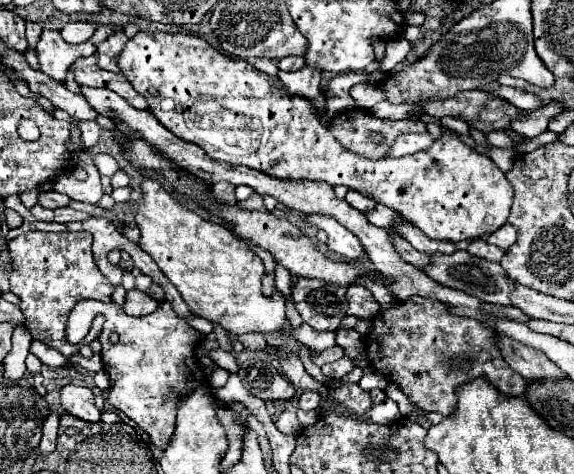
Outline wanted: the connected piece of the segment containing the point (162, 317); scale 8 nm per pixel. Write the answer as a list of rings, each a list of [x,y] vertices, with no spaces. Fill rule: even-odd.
[[[82,300],[70,312],[66,324],[66,340],[80,342],[90,330],[92,320],[102,314],[106,318],[104,330],[100,334],[102,342],[102,362],[104,370],[110,376],[110,390],[106,392],[106,400],[112,408],[124,412],[130,420],[134,420],[152,440],[154,446],[164,450],[174,432],[176,420],[176,404],[192,390],[200,386],[208,386],[206,376],[200,372],[194,360],[194,346],[200,340],[200,334],[190,328],[186,320],[174,314],[168,302],[162,302],[156,312],[148,316],[128,316],[118,304],[104,304],[96,300]],[[110,334],[118,334],[118,344],[110,342]]]

